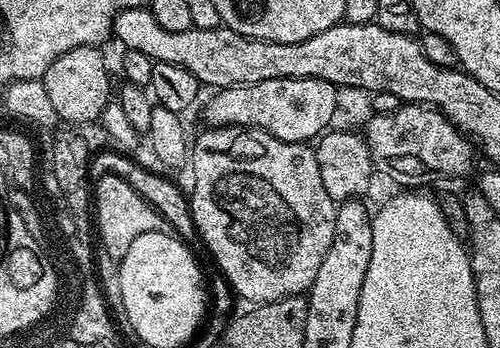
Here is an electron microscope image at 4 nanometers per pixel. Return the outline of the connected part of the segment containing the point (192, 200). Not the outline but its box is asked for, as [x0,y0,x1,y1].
[189,126,338,305]

